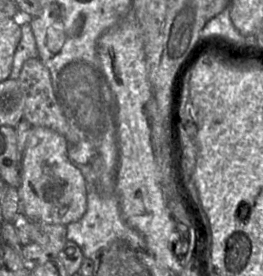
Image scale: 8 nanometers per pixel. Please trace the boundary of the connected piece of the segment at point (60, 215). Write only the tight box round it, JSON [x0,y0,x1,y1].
[18,126,87,225]

